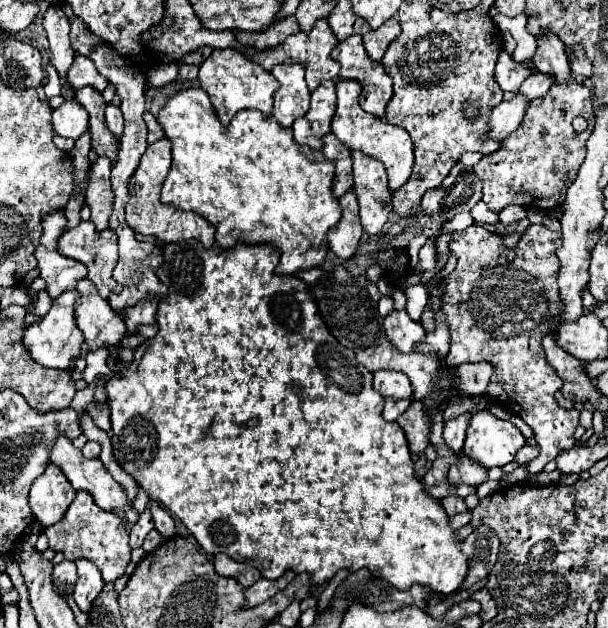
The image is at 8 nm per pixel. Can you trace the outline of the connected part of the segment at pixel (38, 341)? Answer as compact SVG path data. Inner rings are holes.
M66 291L58 295L58 299L52 299L52 309L36 323L28 325L24 331L24 343L30 355L44 365L54 369L72 369L72 359L80 355L82 345L82 331L78 331L78 325L74 323L74 303L78 299L78 291Z

